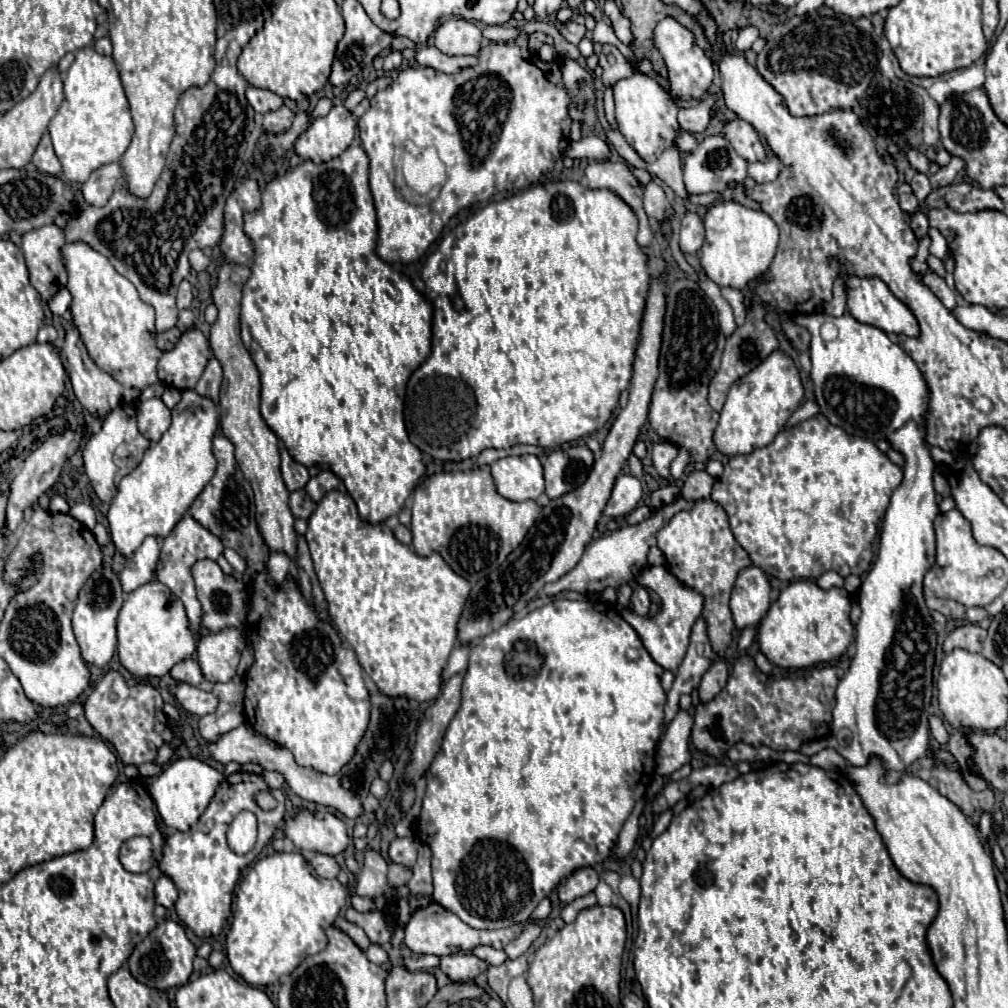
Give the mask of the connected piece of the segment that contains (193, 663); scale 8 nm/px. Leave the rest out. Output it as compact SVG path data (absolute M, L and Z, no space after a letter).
M188 657L188 659L180 661L178 665L174 665L170 675L172 675L172 679L194 685L194 687L198 687L202 691L208 691L208 685L212 687L212 683L206 681L206 677L202 677L202 669L198 669L198 661L192 659L192 657Z

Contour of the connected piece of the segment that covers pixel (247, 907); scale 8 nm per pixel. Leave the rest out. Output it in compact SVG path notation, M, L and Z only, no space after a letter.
M274 853L274 855L262 857L260 861L256 861L256 863L248 869L248 873L244 875L244 879L242 879L242 881L238 883L238 887L236 887L236 911L234 911L234 921L232 921L230 931L228 931L228 935L226 935L226 953L228 953L228 961L230 961L232 969L234 969L246 983L250 983L250 985L254 985L254 987L264 987L264 985L274 985L274 983L278 983L280 977L290 975L306 957L310 957L310 955L314 955L314 953L320 953L320 951L326 947L326 927L330 927L330 925L334 923L334 919L338 917L338 913L340 913L344 901L346 901L344 887L342 887L342 895L328 895L328 893L324 893L320 879L312 873L310 865L306 863L306 859L304 859L302 855L298 855L298 853Z

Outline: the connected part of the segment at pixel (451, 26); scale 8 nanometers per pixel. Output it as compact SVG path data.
M448 19L434 33L434 45L446 55L478 55L482 43L482 31L466 19Z

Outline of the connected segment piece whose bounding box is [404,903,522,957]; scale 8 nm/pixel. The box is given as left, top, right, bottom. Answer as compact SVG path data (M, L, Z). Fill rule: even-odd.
M430 903L426 907L420 907L412 913L412 919L408 921L404 933L404 943L410 951L414 951L416 955L454 955L454 953L466 953L470 951L472 947L476 945L492 945L496 949L502 949L508 941L512 941L518 933L522 931L522 925L512 925L512 927L506 927L506 929L496 929L496 931L480 931L480 929L474 929L466 923L462 923L454 913L446 911L442 905L438 903Z

